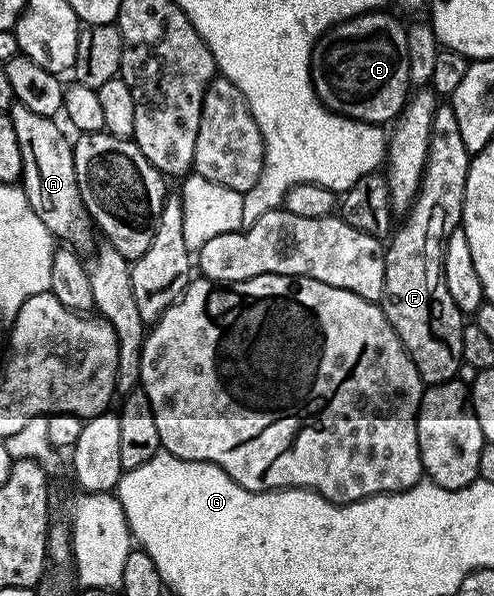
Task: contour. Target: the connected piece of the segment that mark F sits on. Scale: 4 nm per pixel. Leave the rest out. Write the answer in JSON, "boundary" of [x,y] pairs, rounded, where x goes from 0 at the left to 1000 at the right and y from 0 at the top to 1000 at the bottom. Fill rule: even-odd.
{"boundary":[[[889,174],[874,200],[866,267],[846,326],[838,329],[828,357],[820,359],[816,371],[822,372],[816,378],[812,372],[796,393],[798,413],[781,418],[773,522],[864,648],[921,638],[939,612],[939,529],[923,508],[915,508],[915,495],[907,495],[895,428],[911,389],[935,374],[953,262],[947,247],[939,247],[917,174]]]}

